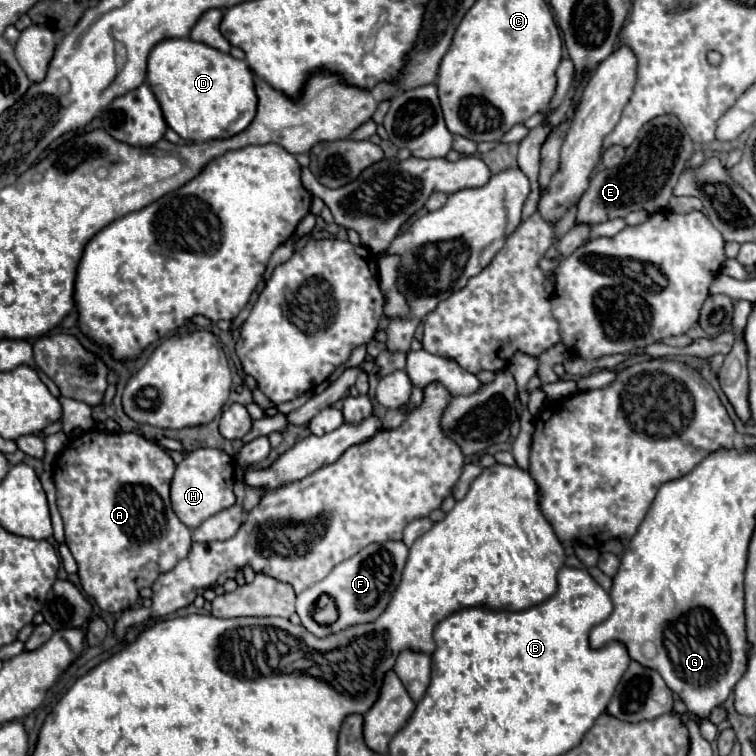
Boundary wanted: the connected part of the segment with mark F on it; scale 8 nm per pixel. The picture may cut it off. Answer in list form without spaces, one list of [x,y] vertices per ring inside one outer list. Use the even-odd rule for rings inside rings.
[[[403,542],[369,544],[359,554],[355,554],[353,558],[335,566],[327,578],[323,578],[313,588],[309,588],[297,596],[297,614],[301,618],[303,628],[307,628],[313,636],[327,638],[327,636],[331,636],[343,628],[377,620],[387,610],[387,604],[391,602],[391,596],[395,594],[395,588],[399,586],[403,568],[407,564],[407,552],[409,550]],[[321,594],[331,596],[335,606],[337,606],[337,612],[339,612],[339,620],[331,626],[319,626],[313,620],[313,608],[315,608],[317,598]]]

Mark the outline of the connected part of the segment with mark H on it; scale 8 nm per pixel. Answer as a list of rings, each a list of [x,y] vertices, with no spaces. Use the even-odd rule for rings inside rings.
[[[199,448],[195,452],[189,452],[177,466],[175,476],[171,480],[171,502],[177,518],[187,528],[193,530],[199,528],[199,524],[203,524],[203,520],[207,520],[209,516],[229,508],[235,502],[233,472],[235,472],[233,458],[221,450]]]

